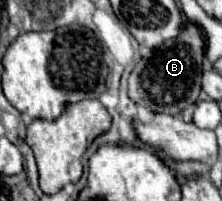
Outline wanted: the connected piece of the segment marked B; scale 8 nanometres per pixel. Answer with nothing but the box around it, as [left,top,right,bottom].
[128,22,204,114]

